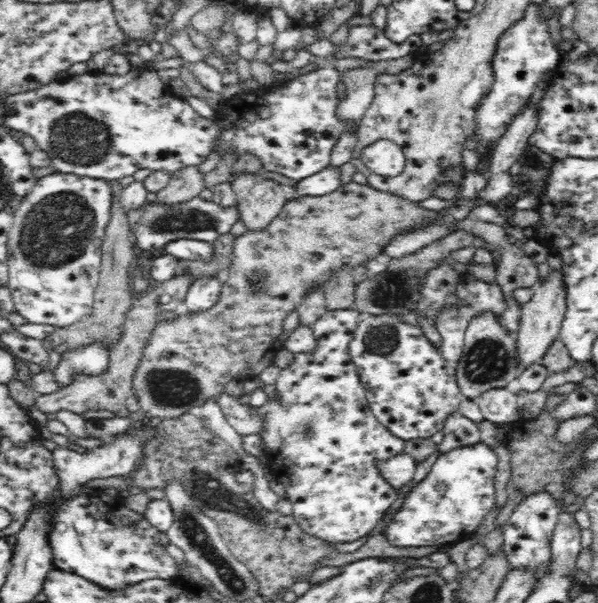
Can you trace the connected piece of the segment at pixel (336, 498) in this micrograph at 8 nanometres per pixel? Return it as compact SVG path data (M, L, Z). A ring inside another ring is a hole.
M355 308L340 311L327 310L327 314L322 316L314 325L311 326L313 334L315 335L318 347L310 353L301 353L295 356L291 364L282 369L279 373L275 384L276 394L275 397L269 398L260 408L250 407L252 415L258 415L264 423L263 429L257 434L264 441L265 454L263 459L267 462L266 467L269 472L274 476L274 479L280 484L284 485L286 489L287 498L293 504L292 517L294 521L301 526L301 529L309 535L326 541L331 544L338 544L338 542L354 542L362 536L368 536L374 530L376 525L381 522L383 516L388 511L388 508L394 504L398 493L397 490L380 475L378 464L388 460L397 454L403 452L405 441L401 438L395 437L386 427L384 427L371 412L368 401L365 395L365 386L360 380L357 366L352 362L348 348L350 348L350 340L354 336L355 328L360 324L363 315Z

